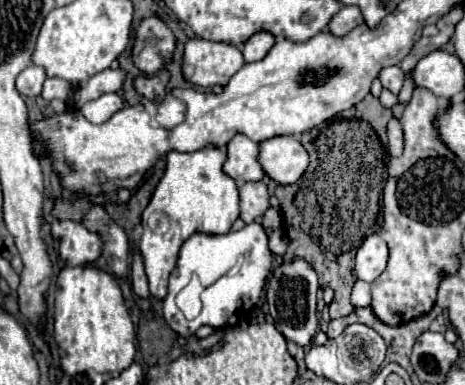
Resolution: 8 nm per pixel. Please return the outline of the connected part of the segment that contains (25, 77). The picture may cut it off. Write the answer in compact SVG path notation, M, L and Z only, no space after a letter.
M38 65L26 67L26 69L18 75L18 79L16 79L18 93L20 93L20 95L26 95L26 97L36 97L36 95L40 95L44 79L46 79L46 73L44 73L42 67L38 67Z

